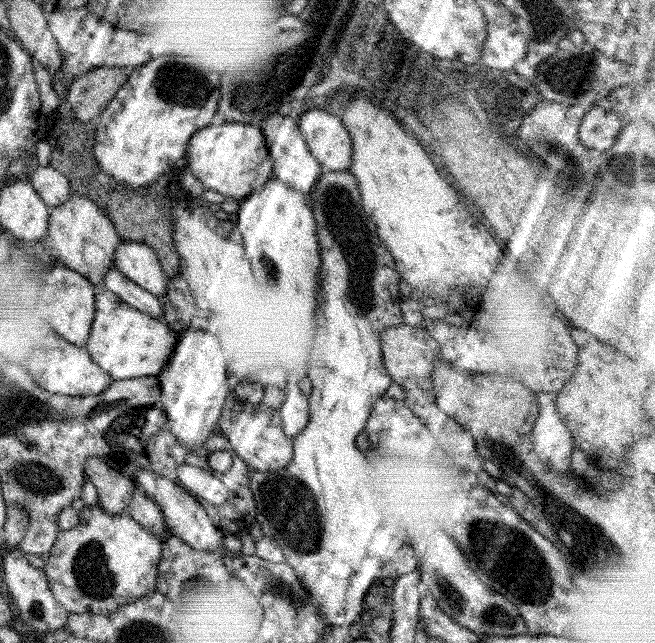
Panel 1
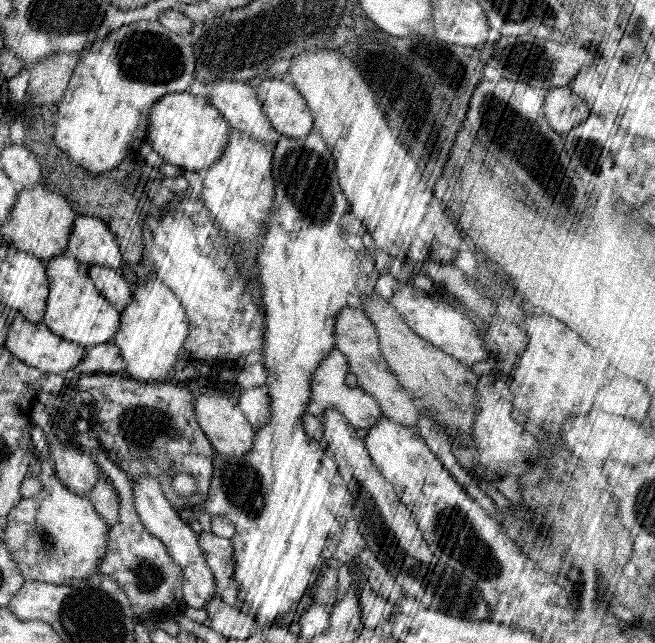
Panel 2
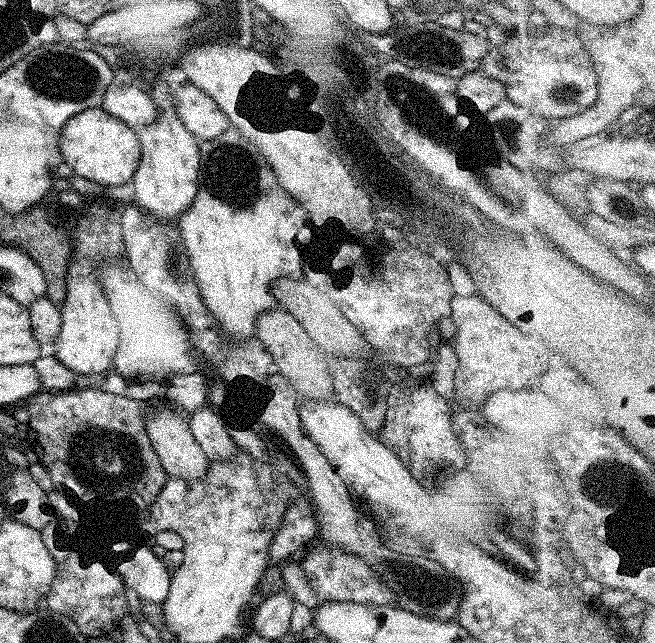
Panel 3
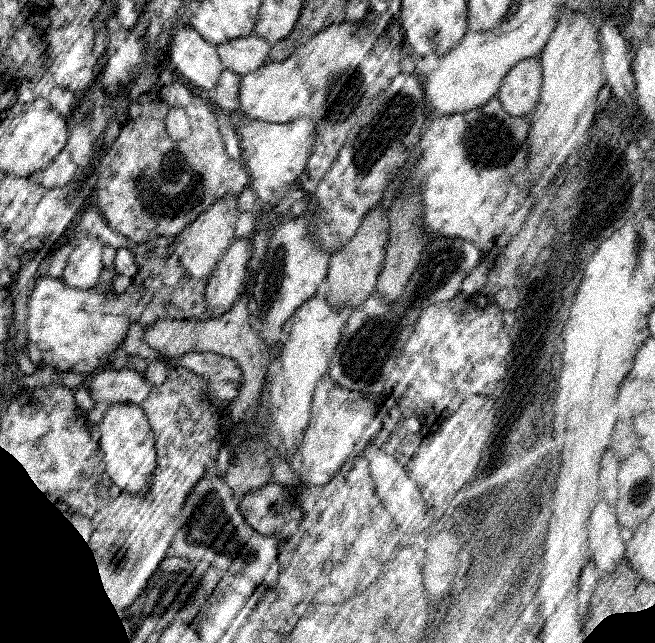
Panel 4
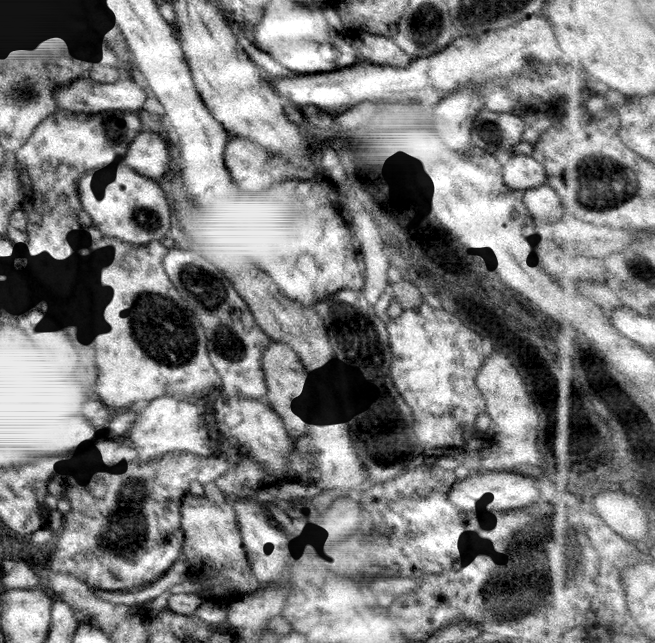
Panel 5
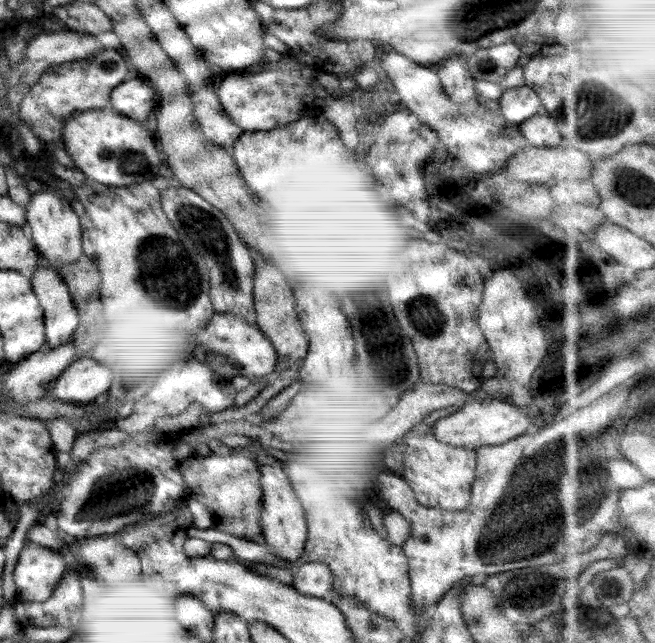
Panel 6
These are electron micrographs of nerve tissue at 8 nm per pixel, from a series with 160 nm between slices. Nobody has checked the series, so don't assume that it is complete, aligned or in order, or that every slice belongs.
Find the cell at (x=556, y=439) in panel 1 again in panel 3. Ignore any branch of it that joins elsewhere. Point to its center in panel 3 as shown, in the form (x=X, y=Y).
(x=418, y=426)

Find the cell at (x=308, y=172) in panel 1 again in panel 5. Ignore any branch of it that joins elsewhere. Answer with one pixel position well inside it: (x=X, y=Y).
(x=147, y=154)

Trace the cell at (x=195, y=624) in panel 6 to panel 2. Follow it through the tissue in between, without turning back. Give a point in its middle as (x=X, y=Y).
(x=162, y=519)

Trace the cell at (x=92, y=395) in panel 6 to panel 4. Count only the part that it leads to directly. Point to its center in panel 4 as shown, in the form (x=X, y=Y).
(x=199, y=62)

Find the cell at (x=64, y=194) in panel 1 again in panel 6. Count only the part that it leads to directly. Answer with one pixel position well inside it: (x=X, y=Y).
(x=7, y=247)

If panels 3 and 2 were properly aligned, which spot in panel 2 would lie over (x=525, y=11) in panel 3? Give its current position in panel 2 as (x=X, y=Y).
(x=615, y=27)

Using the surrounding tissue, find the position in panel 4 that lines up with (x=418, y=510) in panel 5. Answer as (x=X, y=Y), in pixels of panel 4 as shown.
(x=330, y=411)

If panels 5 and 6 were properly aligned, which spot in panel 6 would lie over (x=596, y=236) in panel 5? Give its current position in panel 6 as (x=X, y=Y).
(x=598, y=167)

